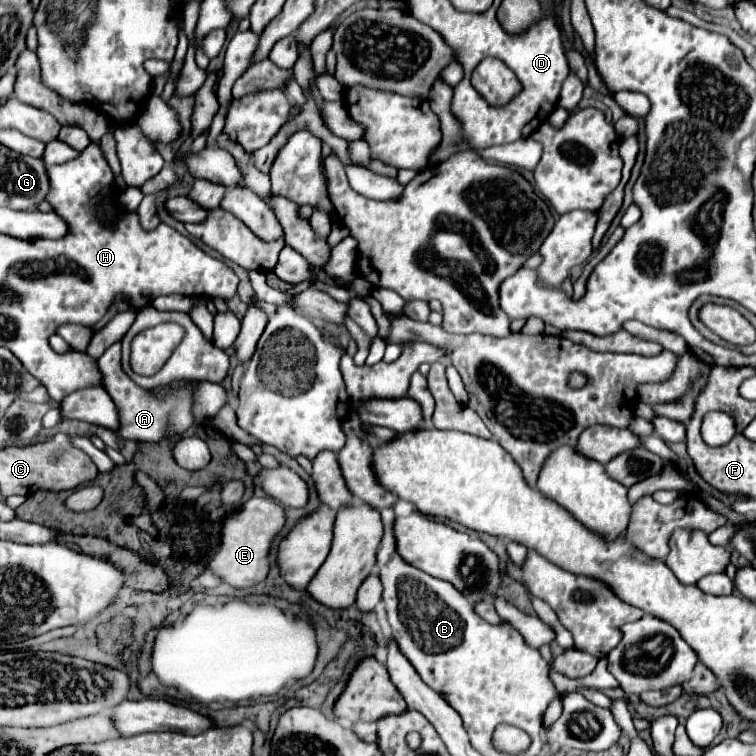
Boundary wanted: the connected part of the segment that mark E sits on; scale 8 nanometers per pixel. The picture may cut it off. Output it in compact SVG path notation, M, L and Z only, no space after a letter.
M251 497L243 505L237 507L237 511L227 513L227 519L223 519L223 531L221 531L221 545L217 547L215 555L207 559L207 569L219 577L223 583L235 587L235 589L247 589L257 583L261 583L267 577L267 553L271 547L271 539L277 531L281 531L285 523L285 513L279 503L275 503L271 497Z

